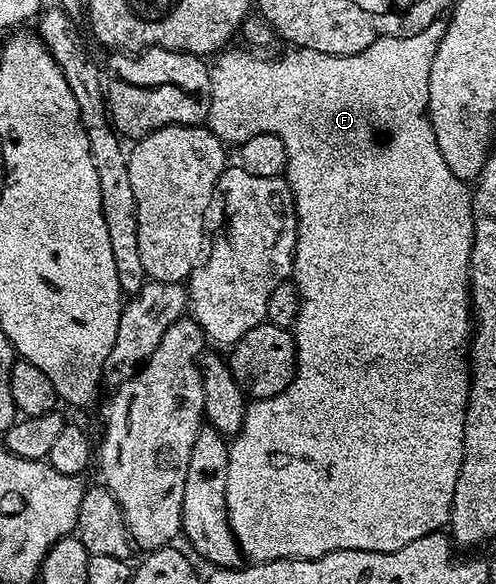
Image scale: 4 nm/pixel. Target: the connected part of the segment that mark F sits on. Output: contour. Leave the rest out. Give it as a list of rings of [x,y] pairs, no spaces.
[[[435,20],[426,30],[418,30],[413,36],[394,38],[387,36],[378,42],[371,44],[366,50],[362,50],[353,56],[331,56],[314,50],[296,48],[288,50],[285,56],[255,56],[252,52],[228,52],[224,50],[215,57],[216,65],[211,65],[210,71],[210,110],[206,121],[207,127],[213,130],[229,128],[230,131],[240,131],[240,134],[278,134],[286,145],[288,161],[284,167],[284,176],[287,179],[292,197],[296,203],[296,257],[292,260],[291,279],[294,281],[300,295],[300,309],[296,315],[296,323],[291,329],[292,337],[296,339],[296,376],[282,390],[282,394],[271,396],[265,400],[252,400],[246,410],[246,418],[242,422],[242,430],[237,432],[228,446],[228,469],[226,470],[226,506],[228,507],[228,521],[232,527],[232,533],[240,543],[241,553],[249,556],[249,561],[263,562],[265,560],[317,560],[327,552],[338,550],[362,550],[363,552],[389,552],[390,550],[402,550],[414,542],[414,538],[422,538],[431,532],[439,532],[449,523],[454,502],[454,486],[458,486],[458,474],[462,470],[462,458],[464,457],[464,419],[468,409],[468,382],[470,372],[466,364],[466,349],[470,344],[470,333],[474,327],[472,318],[472,306],[468,291],[468,267],[470,266],[470,254],[474,242],[474,222],[472,221],[472,192],[469,185],[459,180],[446,166],[446,158],[442,158],[442,150],[438,150],[432,123],[428,121],[428,79],[430,78],[430,66],[434,54],[438,50],[440,40],[444,36],[445,21]]]

